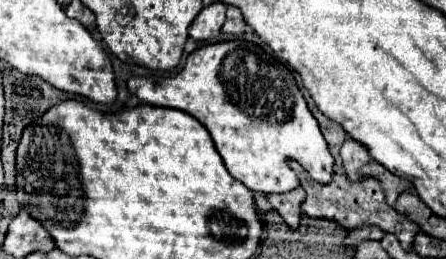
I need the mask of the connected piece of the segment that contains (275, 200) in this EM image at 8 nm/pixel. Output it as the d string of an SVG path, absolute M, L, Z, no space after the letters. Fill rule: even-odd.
M298 188L298 190L292 190L290 194L268 194L266 198L290 228L298 228L300 218L302 218L300 202L304 200L304 196L306 196L304 190Z

